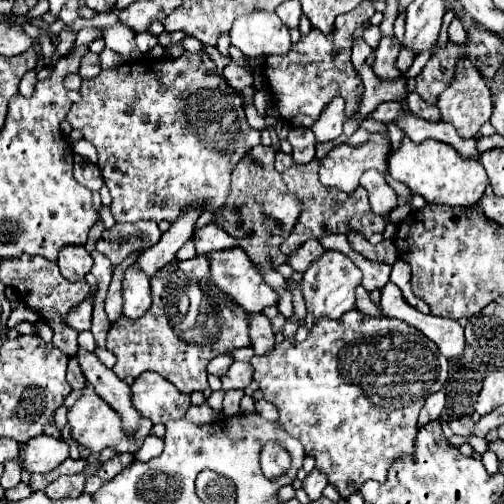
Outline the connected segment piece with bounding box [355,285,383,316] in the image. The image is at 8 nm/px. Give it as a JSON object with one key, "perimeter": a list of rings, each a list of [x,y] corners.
{"perimeter":[[[359,285],[356,288],[356,306],[355,308],[363,314],[371,314],[371,316],[383,316],[381,308],[377,308],[371,298],[369,298],[369,293],[365,292],[363,286]]]}

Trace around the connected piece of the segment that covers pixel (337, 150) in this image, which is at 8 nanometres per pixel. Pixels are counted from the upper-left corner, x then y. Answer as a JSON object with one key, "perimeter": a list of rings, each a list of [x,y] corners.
{"perimeter":[[[371,134],[367,144],[361,144],[353,150],[351,144],[335,146],[319,162],[319,180],[327,188],[337,188],[345,194],[351,194],[359,186],[359,178],[365,170],[375,168],[385,174],[389,140],[381,134]]]}

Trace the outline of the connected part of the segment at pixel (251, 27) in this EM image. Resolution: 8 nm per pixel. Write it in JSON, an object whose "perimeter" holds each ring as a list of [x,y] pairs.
{"perimeter":[[[271,12],[239,16],[231,28],[231,44],[245,56],[287,54],[291,48],[289,28]]]}

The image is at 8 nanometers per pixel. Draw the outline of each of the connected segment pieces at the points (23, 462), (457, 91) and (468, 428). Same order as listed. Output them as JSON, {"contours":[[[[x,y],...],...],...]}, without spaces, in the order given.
{"contours":[[[[41,434],[25,444],[25,450],[19,452],[17,460],[21,470],[27,470],[29,474],[45,474],[59,466],[67,456],[69,456],[67,442]]],[[[459,60],[455,82],[439,96],[437,102],[441,110],[441,120],[451,122],[463,138],[475,138],[479,128],[491,118],[491,90],[487,82],[477,74],[477,68],[469,60]]],[[[463,416],[463,418],[459,418],[459,420],[451,420],[451,422],[449,422],[449,426],[451,426],[453,434],[457,434],[457,436],[465,436],[465,438],[467,438],[467,436],[473,432],[475,422],[473,422],[471,418]]]]}

